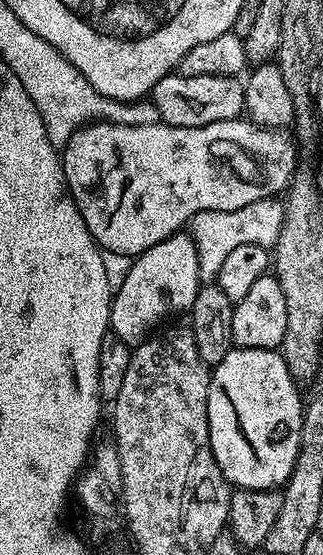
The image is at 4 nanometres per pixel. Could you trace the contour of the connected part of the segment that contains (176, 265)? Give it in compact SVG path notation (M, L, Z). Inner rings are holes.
M186 233L169 235L167 239L160 241L160 245L152 245L152 249L131 262L128 277L124 277L124 285L120 285L120 289L113 292L110 301L110 330L116 333L116 337L120 337L120 341L137 345L157 328L154 327L157 323L165 324L169 315L178 315L181 311L182 314L189 312L190 306L196 301L199 286L198 258L193 239Z

